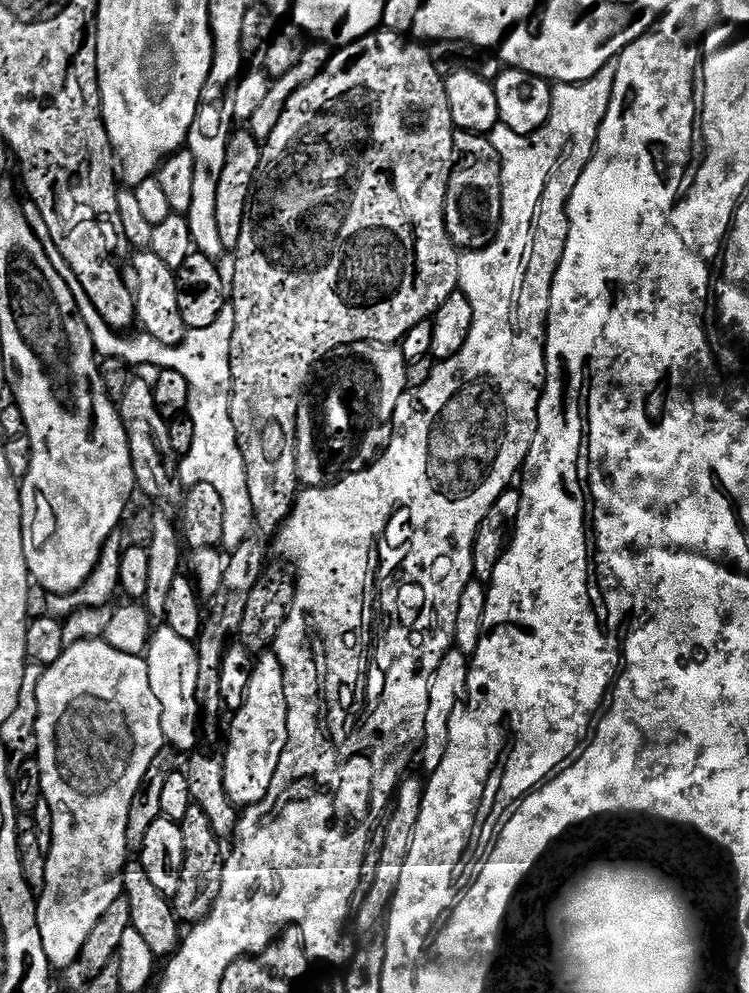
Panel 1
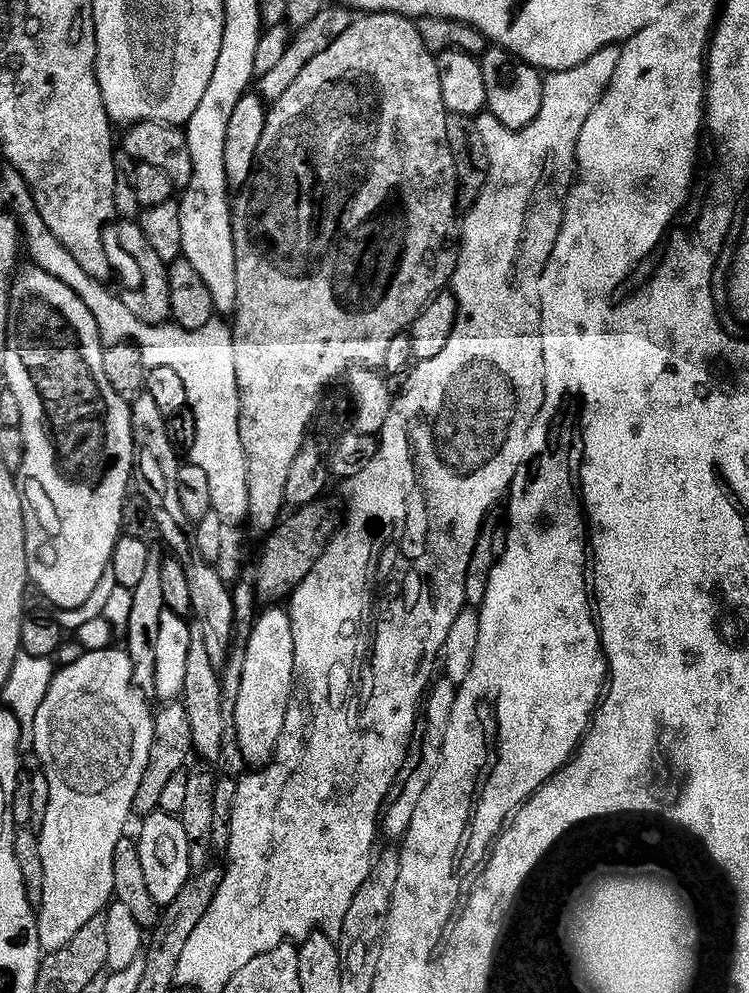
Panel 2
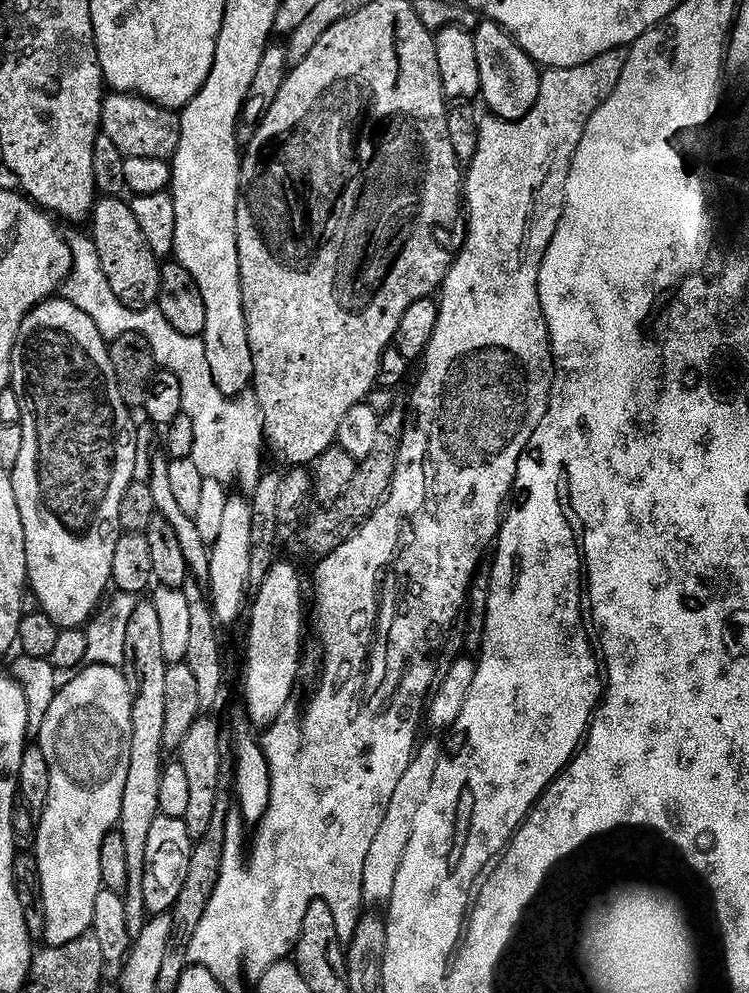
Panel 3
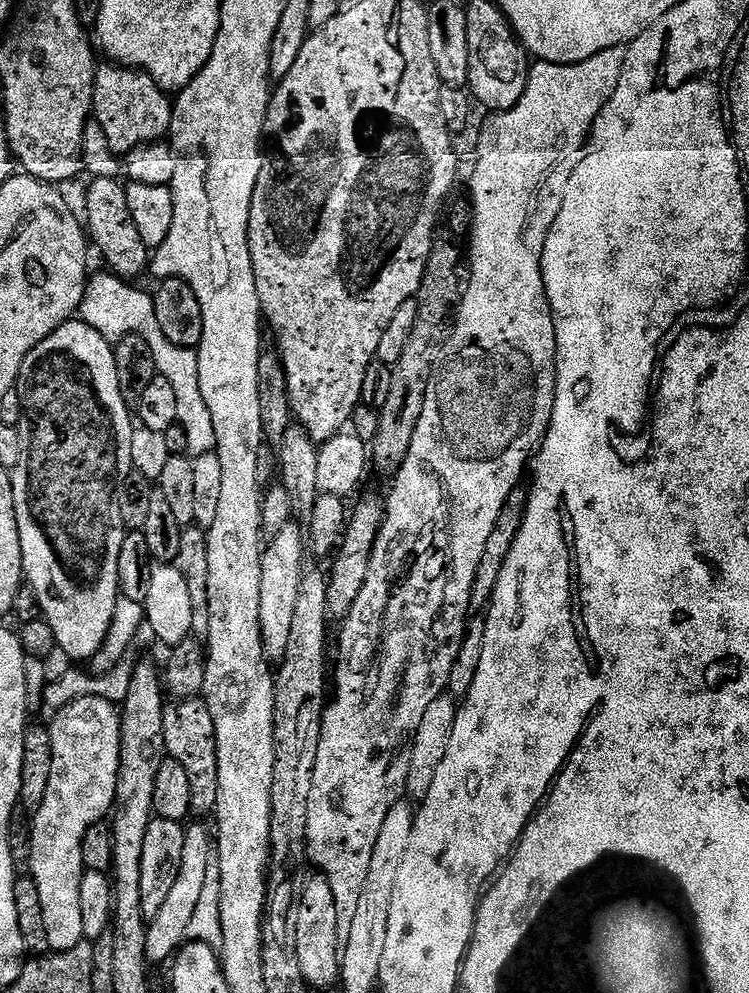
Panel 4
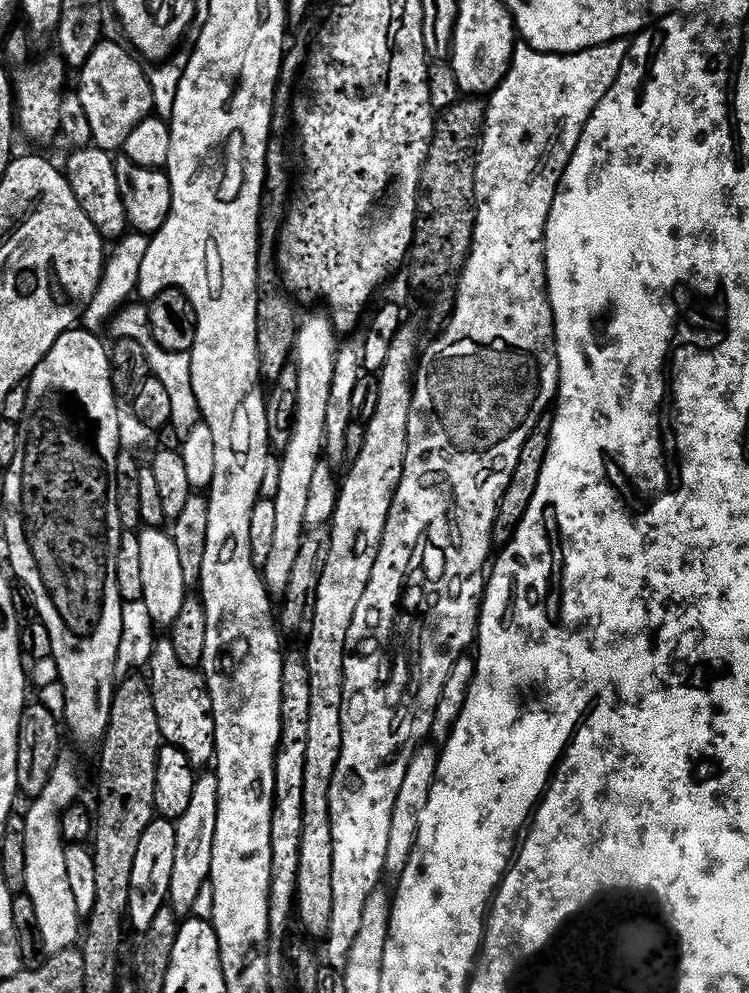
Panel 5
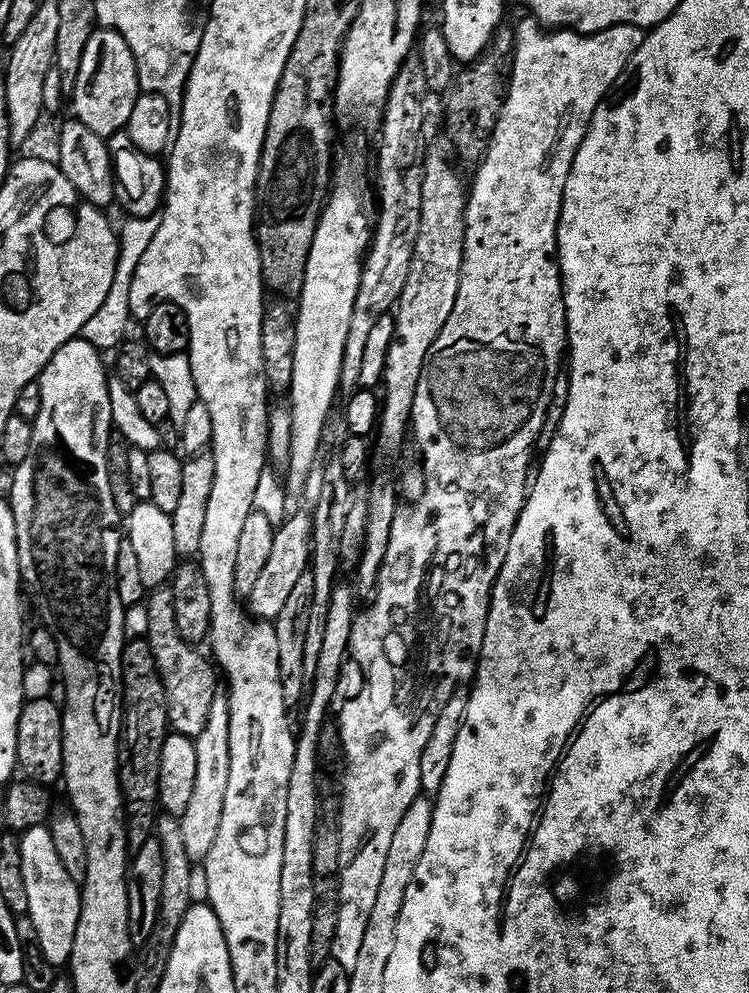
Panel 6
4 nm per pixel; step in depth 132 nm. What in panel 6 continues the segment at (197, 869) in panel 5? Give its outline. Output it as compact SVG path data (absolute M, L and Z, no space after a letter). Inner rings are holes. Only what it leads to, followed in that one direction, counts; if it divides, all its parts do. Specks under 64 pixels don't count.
M217 694L210 706L210 716L202 734L195 737L198 750L198 779L194 782L194 795L190 797L190 807L186 814L179 817L182 826L182 839L186 845L186 854L193 862L208 859L214 846L214 838L218 838L218 826L222 826L222 810L226 806L226 786L230 782L230 706L227 695Z

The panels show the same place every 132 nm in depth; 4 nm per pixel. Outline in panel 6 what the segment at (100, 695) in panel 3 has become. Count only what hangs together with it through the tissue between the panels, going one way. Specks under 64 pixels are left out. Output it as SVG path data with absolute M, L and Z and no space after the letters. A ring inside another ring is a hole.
M47 827L31 828L19 837L22 878L28 899L27 919L31 920L36 931L36 944L42 955L43 963L53 968L63 969L72 959L74 934L78 934L80 917L81 885L62 866L62 858L52 842L51 831Z

